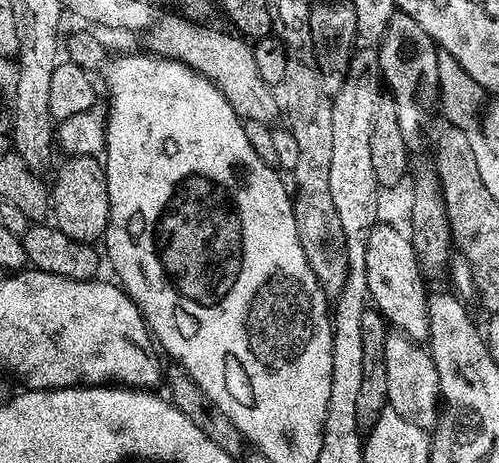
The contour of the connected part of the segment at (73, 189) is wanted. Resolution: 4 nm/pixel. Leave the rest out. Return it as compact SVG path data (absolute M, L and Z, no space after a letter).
M90 157L75 158L69 169L57 171L56 182L50 185L50 217L56 228L70 235L70 239L96 243L108 226L110 203L103 164L99 160L91 161Z

